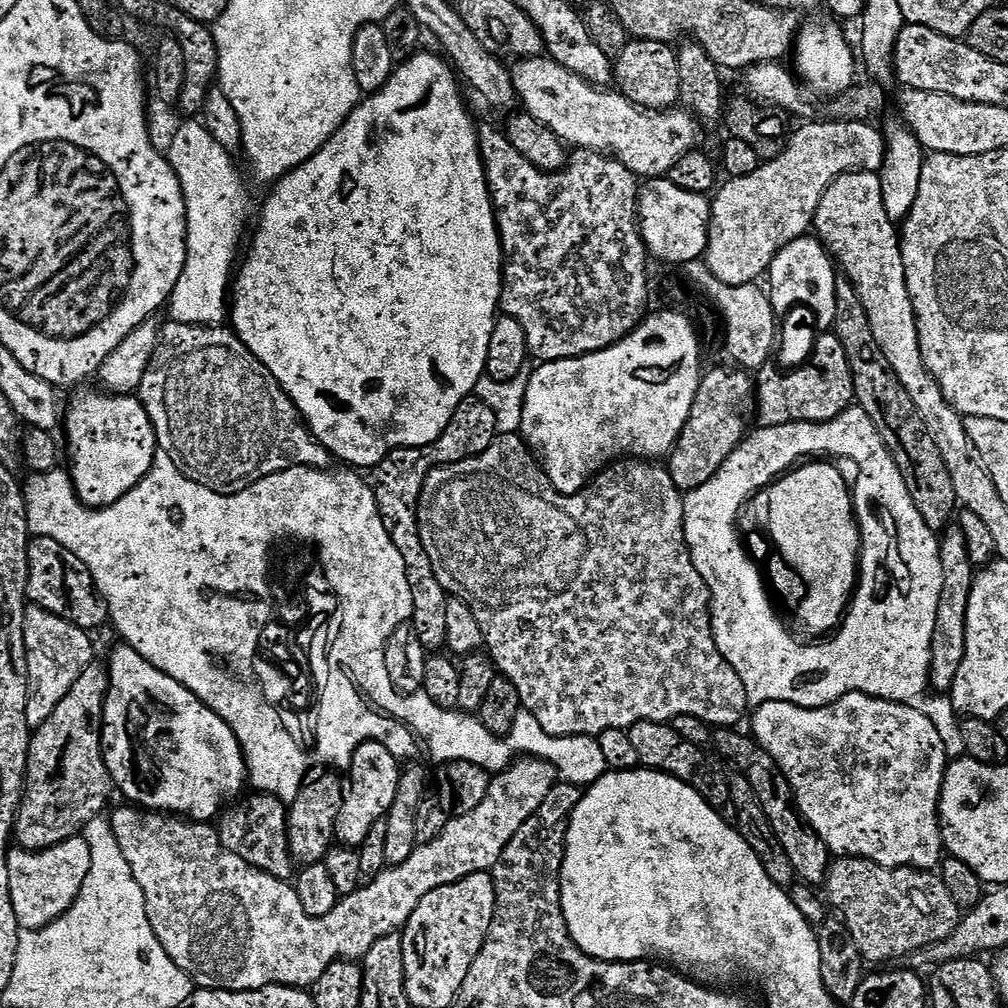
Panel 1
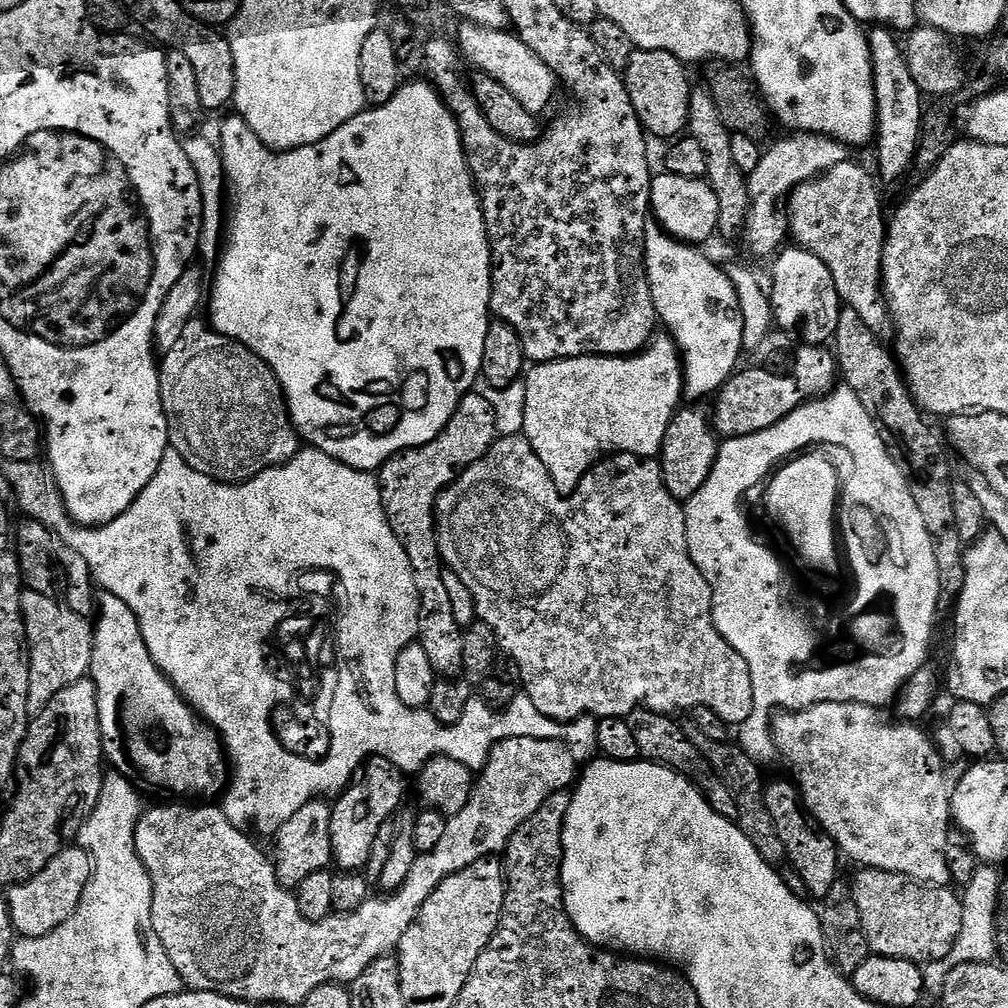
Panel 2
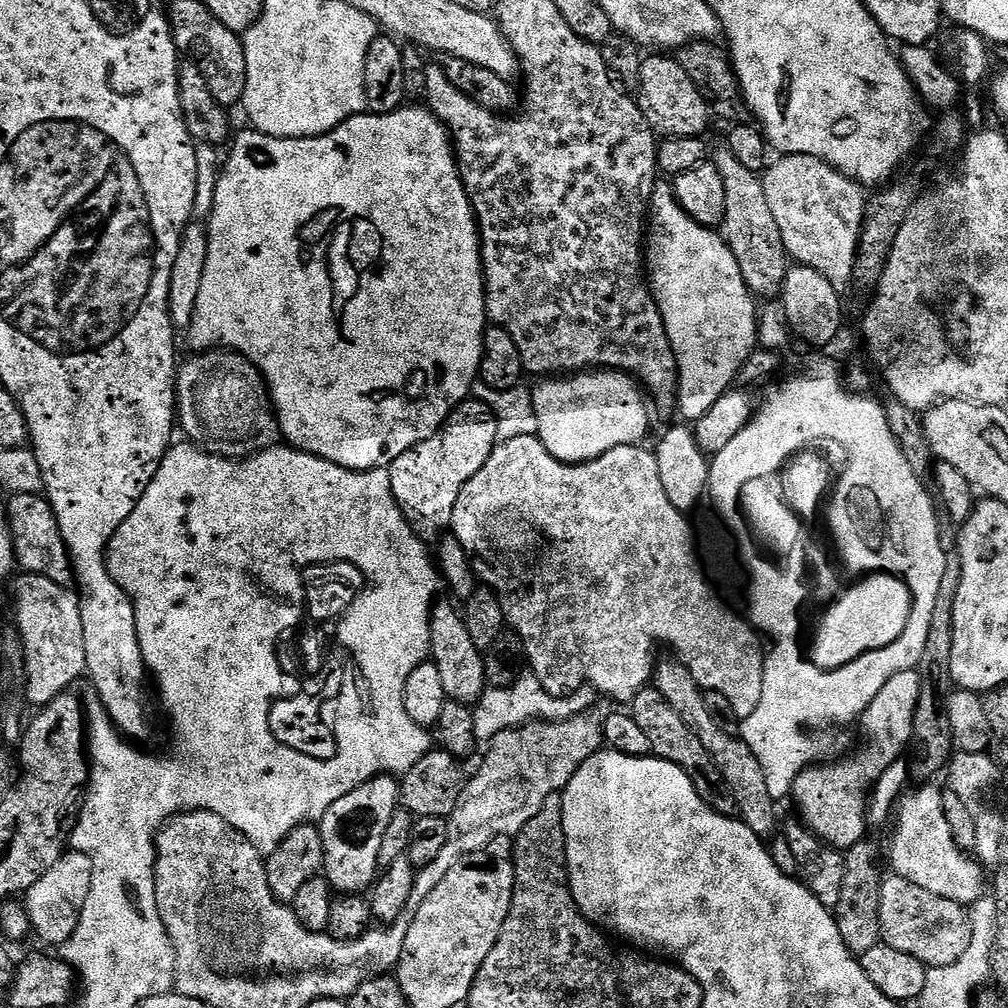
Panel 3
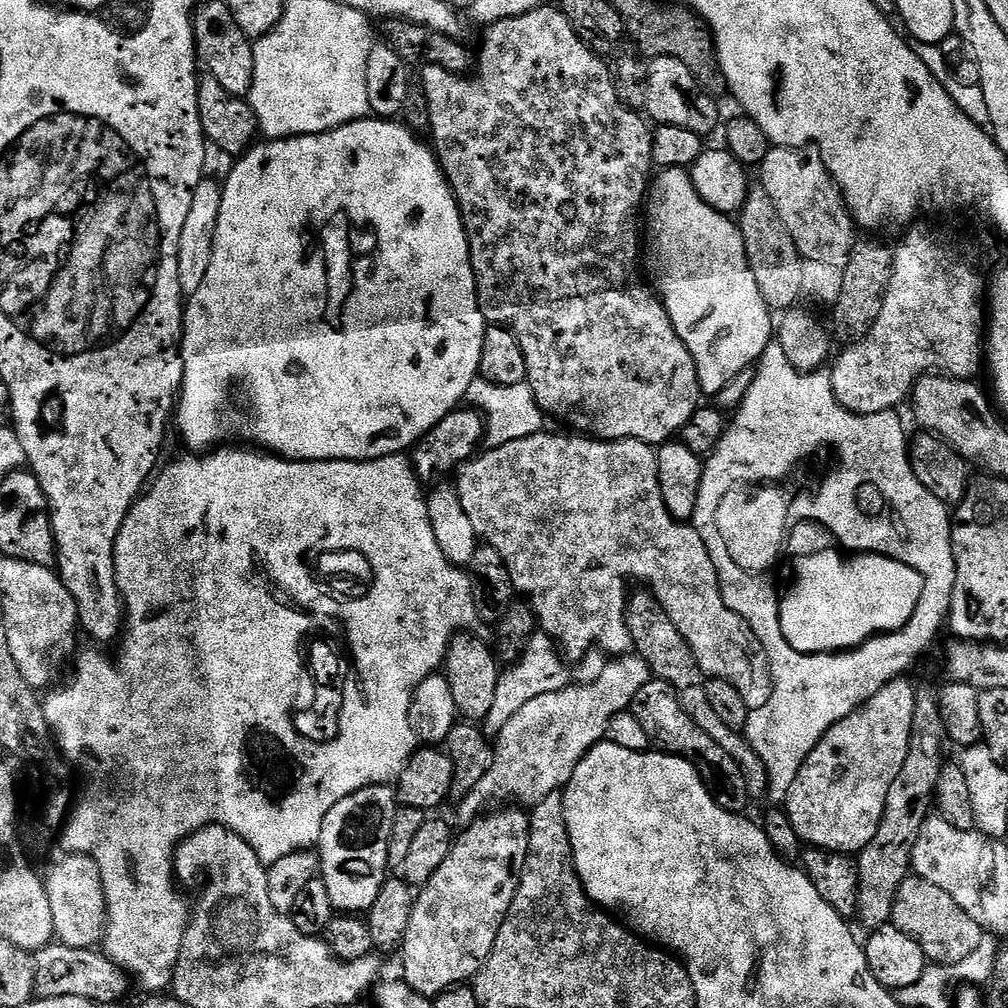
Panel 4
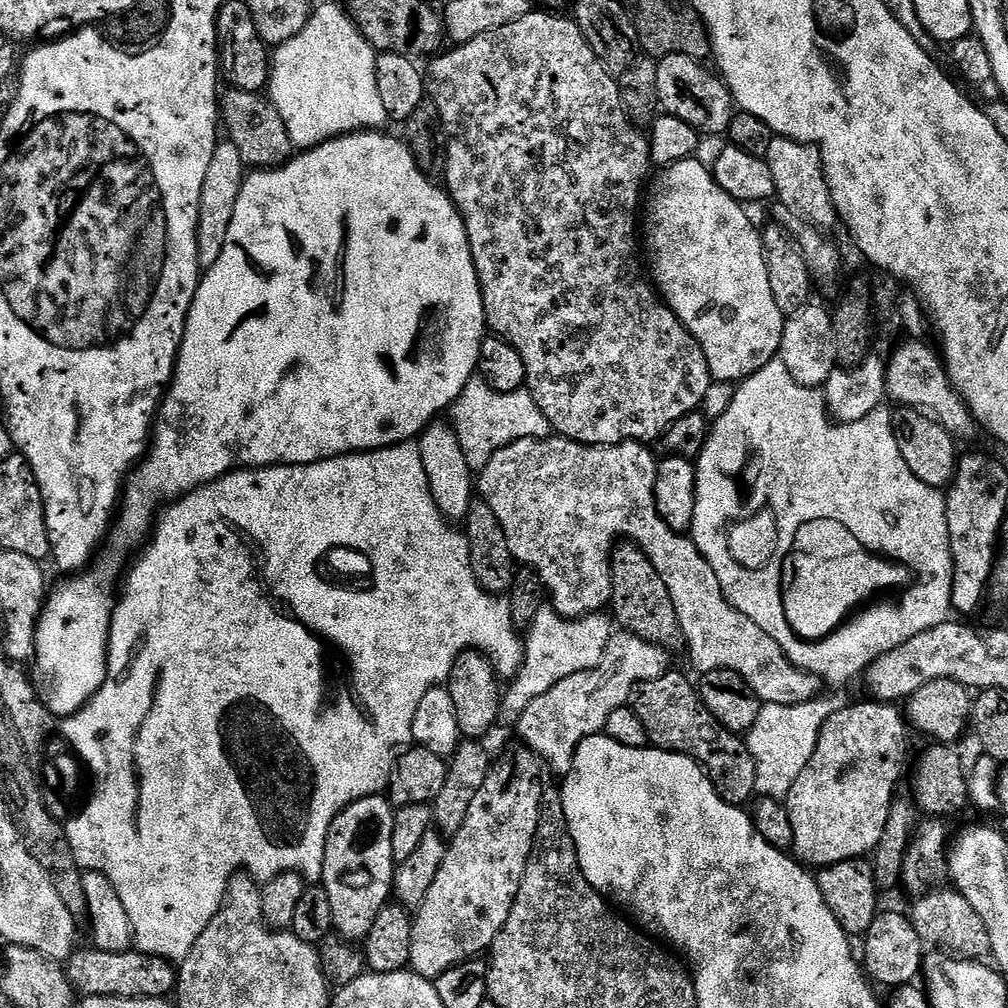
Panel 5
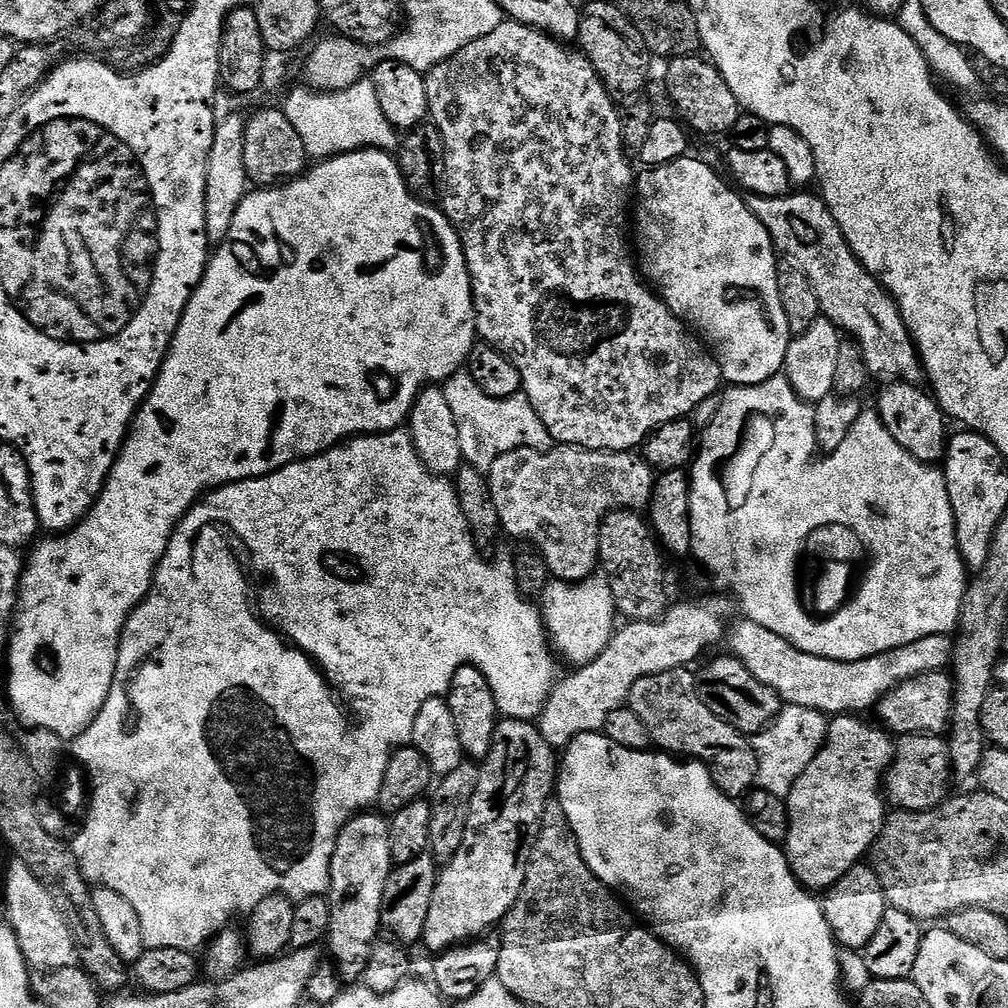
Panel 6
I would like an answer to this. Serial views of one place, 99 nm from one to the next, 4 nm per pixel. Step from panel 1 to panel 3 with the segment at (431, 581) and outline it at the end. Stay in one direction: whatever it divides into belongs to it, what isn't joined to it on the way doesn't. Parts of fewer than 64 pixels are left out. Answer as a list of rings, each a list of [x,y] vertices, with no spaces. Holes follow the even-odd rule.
[[[469,398],[453,408],[439,432],[418,442],[406,454],[398,454],[387,465],[394,498],[421,540],[435,541],[449,529],[462,486],[486,466],[486,458],[490,458],[497,443],[498,422],[492,407],[484,400]],[[437,602],[432,605],[432,625],[430,626],[431,663],[438,666],[438,675],[442,677],[442,690],[445,697],[457,700],[469,706],[475,706],[489,687],[484,665],[485,653],[470,638],[466,622],[458,611],[457,605]]]

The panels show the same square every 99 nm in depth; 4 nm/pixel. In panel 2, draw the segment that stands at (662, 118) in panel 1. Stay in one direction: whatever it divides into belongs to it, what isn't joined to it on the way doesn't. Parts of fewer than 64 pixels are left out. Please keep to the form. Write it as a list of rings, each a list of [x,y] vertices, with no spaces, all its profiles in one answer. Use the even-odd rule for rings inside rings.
[[[467,22],[459,26],[461,28],[454,35],[459,55],[463,59],[465,56],[473,64],[471,67],[475,71],[490,74],[490,78],[502,82],[502,86],[506,86],[506,90],[510,90],[510,94],[514,94],[514,98],[518,98],[518,102],[522,102],[522,106],[530,110],[530,114],[539,117],[551,106],[558,81],[550,66],[546,66],[546,62],[542,62],[542,58],[538,58],[538,54],[534,54],[534,50],[530,50],[526,42],[522,42],[519,36],[508,30],[499,32]]]

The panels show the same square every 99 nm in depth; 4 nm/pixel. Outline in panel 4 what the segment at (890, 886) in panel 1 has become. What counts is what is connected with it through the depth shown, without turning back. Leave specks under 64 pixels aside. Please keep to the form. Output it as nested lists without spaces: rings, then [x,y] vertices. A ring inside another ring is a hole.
[[[912,874],[902,882],[898,894],[894,898],[891,923],[902,934],[906,934],[922,946],[925,957],[937,965],[954,965],[961,963],[978,949],[986,935],[984,929],[934,882],[926,882],[921,876]]]

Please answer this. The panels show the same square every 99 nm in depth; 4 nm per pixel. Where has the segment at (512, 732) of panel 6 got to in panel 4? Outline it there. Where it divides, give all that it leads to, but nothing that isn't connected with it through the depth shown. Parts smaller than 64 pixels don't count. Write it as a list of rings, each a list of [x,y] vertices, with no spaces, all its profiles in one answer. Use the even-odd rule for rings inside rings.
[[[504,806],[473,820],[463,829],[461,836],[459,833],[453,839],[446,862],[442,862],[442,866],[434,870],[430,882],[419,889],[404,942],[398,949],[400,964],[404,967],[402,979],[418,994],[435,998],[451,988],[467,985],[490,958],[498,930],[514,902],[518,873],[528,853],[528,817],[529,813],[519,807]]]

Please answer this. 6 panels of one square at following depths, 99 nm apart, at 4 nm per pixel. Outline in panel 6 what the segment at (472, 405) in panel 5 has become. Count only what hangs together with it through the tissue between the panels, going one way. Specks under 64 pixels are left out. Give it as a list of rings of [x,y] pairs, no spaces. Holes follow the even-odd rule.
[[[466,370],[456,372],[443,385],[446,403],[454,413],[454,422],[458,422],[458,442],[462,446],[464,464],[487,473],[499,456],[510,454],[510,450],[533,448],[539,452],[547,452],[553,447],[552,435],[542,426],[542,418],[530,406],[528,397],[517,394],[510,398],[490,398],[474,382],[474,378]]]

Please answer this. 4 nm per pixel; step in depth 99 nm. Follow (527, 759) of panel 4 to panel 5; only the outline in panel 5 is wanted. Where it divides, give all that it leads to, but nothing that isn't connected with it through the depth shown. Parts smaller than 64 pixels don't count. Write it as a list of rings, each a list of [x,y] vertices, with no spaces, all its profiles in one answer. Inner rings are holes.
[[[620,630],[612,634],[598,666],[584,673],[571,674],[562,682],[558,682],[553,689],[547,690],[546,694],[535,698],[534,702],[530,702],[530,706],[526,707],[514,727],[516,732],[520,731],[520,736],[524,739],[521,740],[523,747],[535,752],[547,767],[549,764],[554,771],[560,772],[559,774],[567,774],[572,769],[572,755],[576,753],[576,747],[586,738],[603,733],[606,718],[610,718],[614,710],[625,707],[629,703],[634,686],[658,678],[669,671],[668,655],[665,649],[657,648],[655,644],[647,644],[645,640],[629,632]]]

